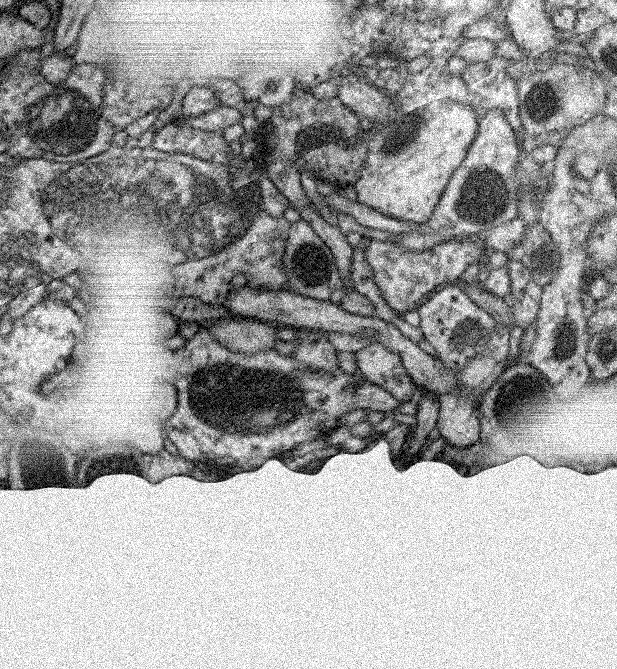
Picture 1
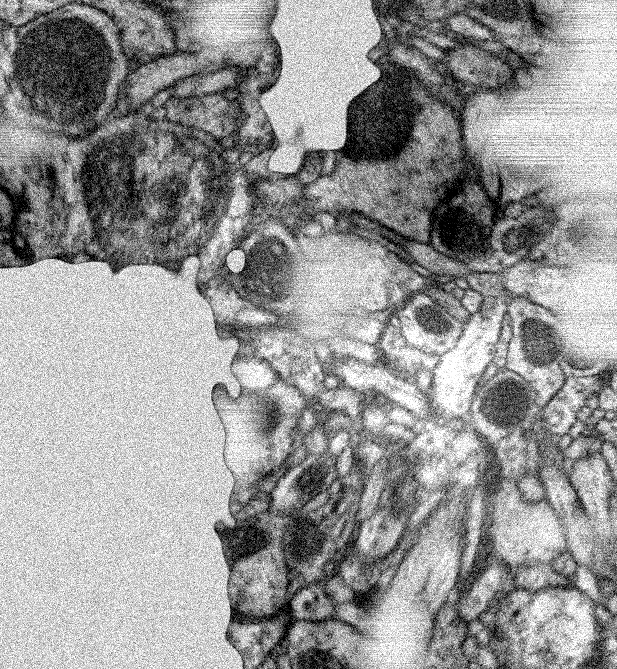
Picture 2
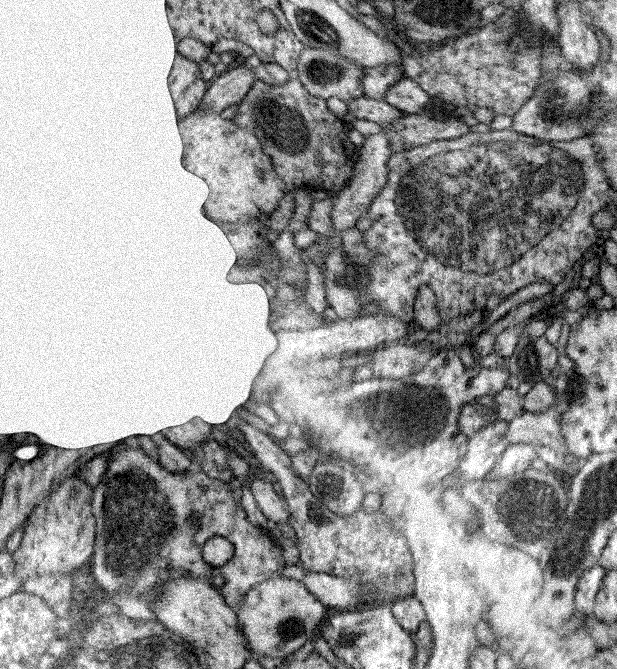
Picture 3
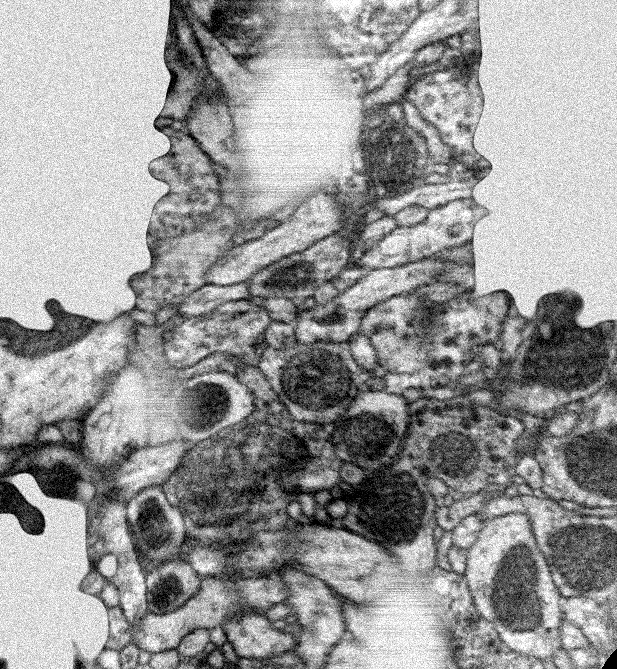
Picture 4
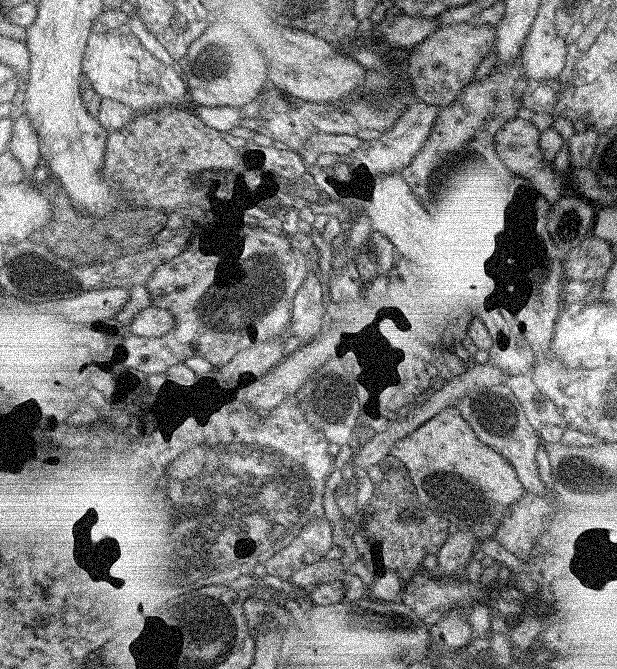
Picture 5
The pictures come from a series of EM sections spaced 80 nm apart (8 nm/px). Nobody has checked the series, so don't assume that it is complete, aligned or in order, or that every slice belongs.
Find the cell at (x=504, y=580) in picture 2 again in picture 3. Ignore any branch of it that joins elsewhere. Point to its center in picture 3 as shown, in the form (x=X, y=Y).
(x=57, y=593)

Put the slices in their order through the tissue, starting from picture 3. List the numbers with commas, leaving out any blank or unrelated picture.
3, 1, 5, 2, 4

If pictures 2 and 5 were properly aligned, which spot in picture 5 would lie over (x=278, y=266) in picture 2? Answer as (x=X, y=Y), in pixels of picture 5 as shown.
(x=334, y=397)

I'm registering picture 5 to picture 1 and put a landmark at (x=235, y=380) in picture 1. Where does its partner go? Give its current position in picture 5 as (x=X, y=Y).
(x=253, y=313)

